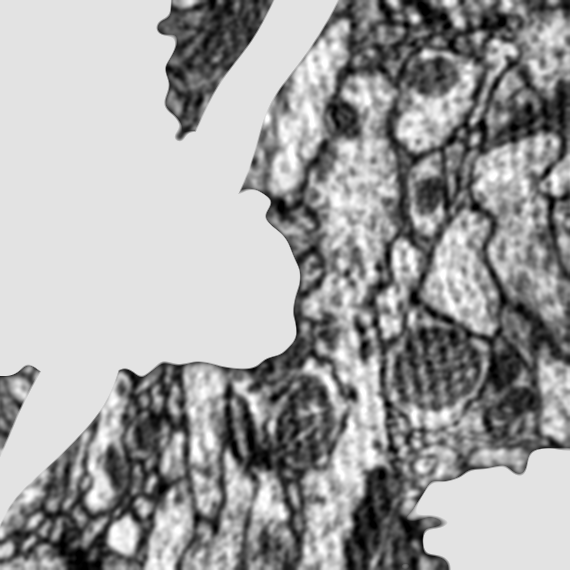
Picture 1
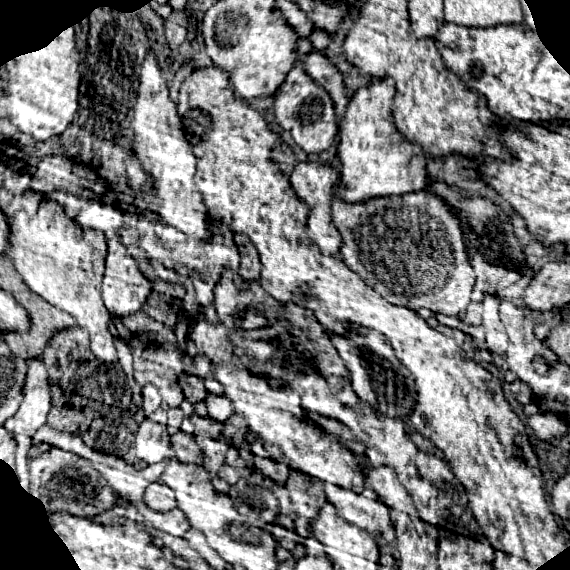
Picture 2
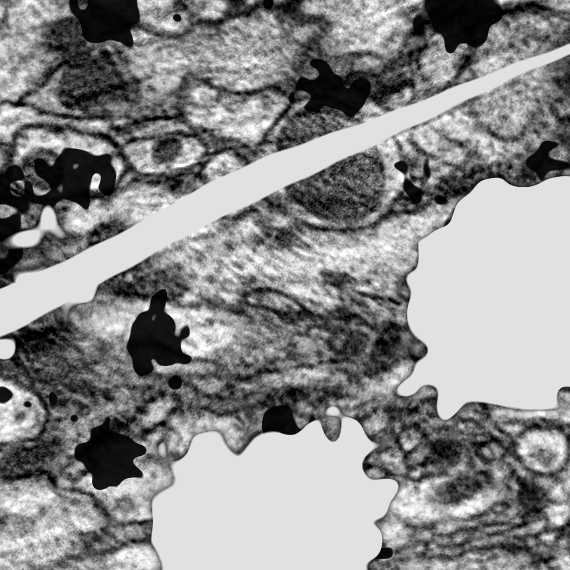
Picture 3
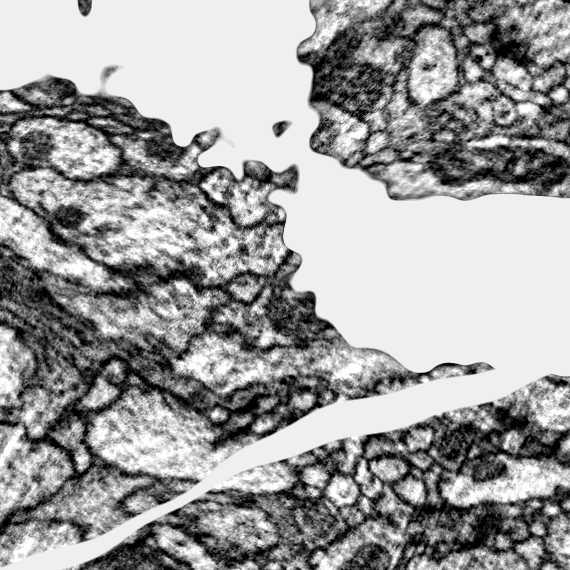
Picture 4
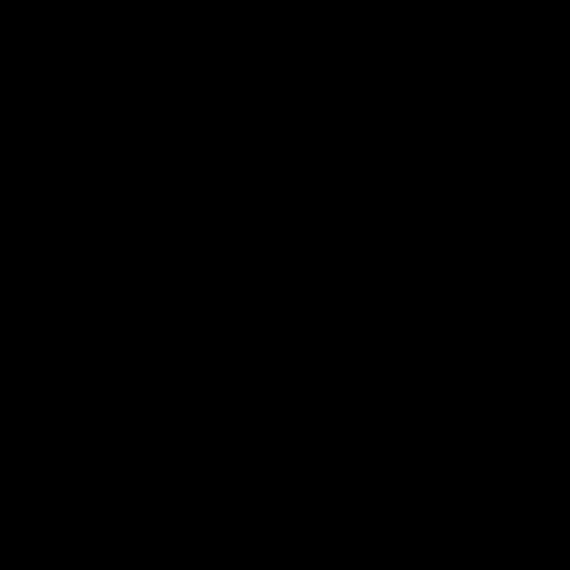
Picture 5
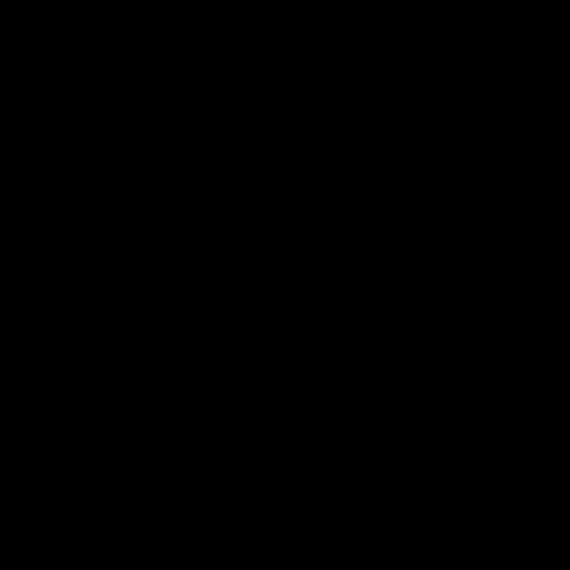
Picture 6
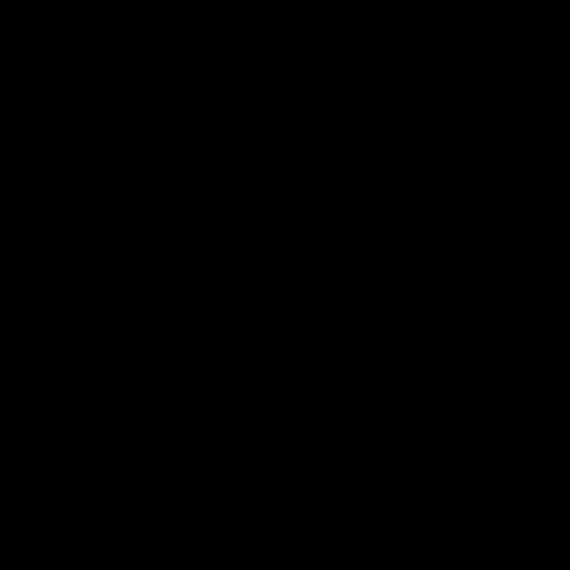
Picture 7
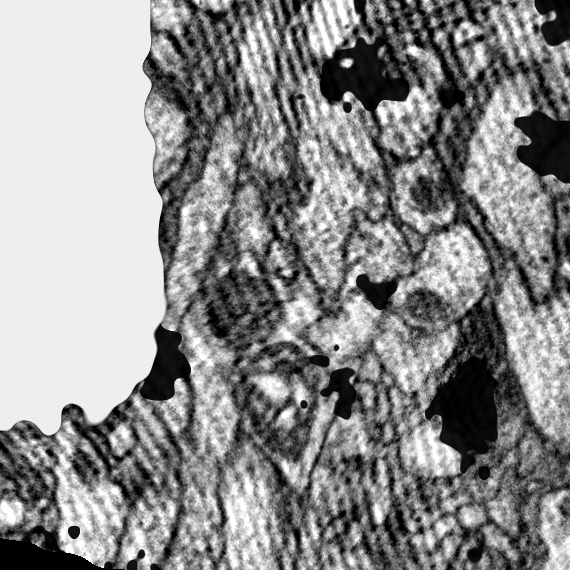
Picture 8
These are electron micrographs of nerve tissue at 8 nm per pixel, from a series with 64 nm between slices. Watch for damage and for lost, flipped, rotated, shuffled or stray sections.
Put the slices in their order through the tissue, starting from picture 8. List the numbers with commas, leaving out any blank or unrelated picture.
8, 4, 1, 2, 3

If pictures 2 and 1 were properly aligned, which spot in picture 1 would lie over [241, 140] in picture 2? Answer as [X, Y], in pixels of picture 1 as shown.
[372, 177]

